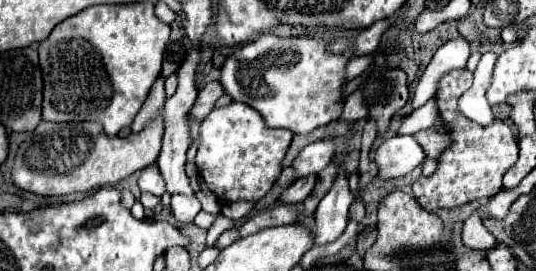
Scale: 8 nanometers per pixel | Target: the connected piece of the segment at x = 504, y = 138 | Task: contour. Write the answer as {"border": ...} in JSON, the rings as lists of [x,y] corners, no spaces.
{"border":[[[454,69],[448,75],[444,75],[438,83],[438,91],[436,91],[438,109],[440,109],[440,115],[452,125],[452,131],[450,131],[452,145],[448,147],[448,157],[446,155],[440,157],[440,165],[436,173],[430,177],[420,177],[412,185],[414,197],[428,213],[440,207],[456,209],[476,199],[488,199],[496,195],[498,191],[502,191],[502,175],[518,159],[516,137],[504,121],[496,119],[494,125],[482,127],[456,113],[456,101],[470,85],[472,85],[472,73],[468,69]]]}

